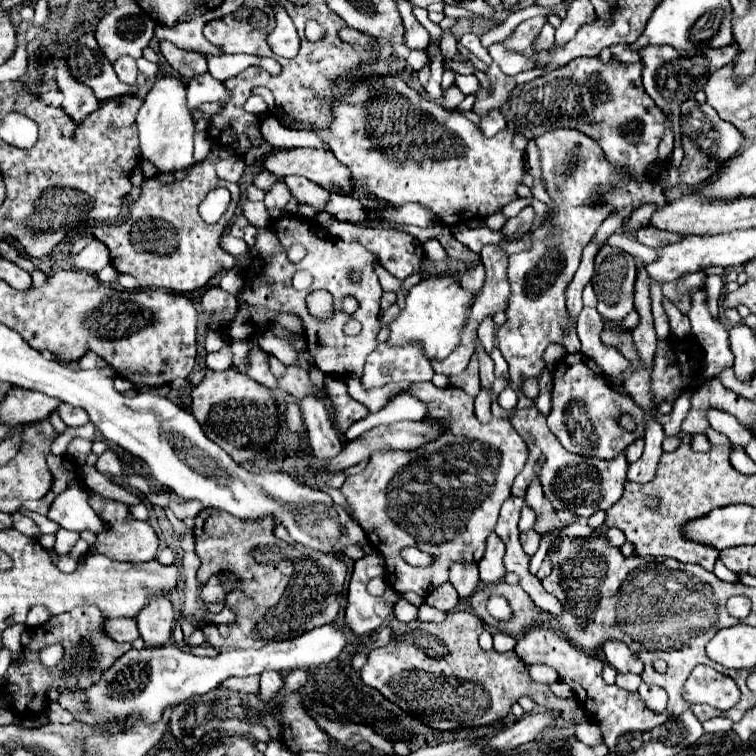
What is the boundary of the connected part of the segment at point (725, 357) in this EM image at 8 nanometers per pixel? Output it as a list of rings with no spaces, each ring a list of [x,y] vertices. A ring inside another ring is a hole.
[[[695,292],[693,304],[689,310],[691,320],[691,336],[697,340],[697,344],[705,350],[705,368],[709,370],[709,376],[715,376],[717,372],[733,366],[733,352],[729,348],[729,334],[723,328],[721,322],[713,320],[707,310],[707,292]]]

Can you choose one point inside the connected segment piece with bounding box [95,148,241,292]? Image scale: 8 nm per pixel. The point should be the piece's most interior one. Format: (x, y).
(164, 243)

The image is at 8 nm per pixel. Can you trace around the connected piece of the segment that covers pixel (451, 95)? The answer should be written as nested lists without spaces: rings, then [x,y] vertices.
[[[451,84],[447,90],[445,90],[445,106],[447,106],[447,110],[455,110],[457,108],[457,104],[465,98],[463,96],[463,92],[455,86],[455,84]]]

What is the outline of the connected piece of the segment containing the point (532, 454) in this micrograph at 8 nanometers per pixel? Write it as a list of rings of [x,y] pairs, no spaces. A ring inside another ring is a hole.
[[[537,408],[515,410],[511,416],[511,424],[521,434],[521,438],[525,438],[525,442],[529,446],[527,464],[525,464],[523,472],[515,478],[515,484],[511,490],[513,496],[525,496],[527,486],[531,484],[535,474],[541,474],[545,498],[549,498],[553,508],[555,510],[567,508],[573,514],[577,514],[579,518],[589,518],[597,510],[609,510],[623,496],[625,482],[627,482],[627,466],[629,466],[625,452],[621,452],[619,456],[615,456],[611,460],[599,460],[599,458],[571,454],[559,444],[557,436],[553,432],[549,432],[545,418],[537,412]],[[535,444],[537,444],[537,448],[535,448]],[[539,452],[543,452],[543,456],[545,456],[545,464],[541,466],[541,470],[537,468]]]

